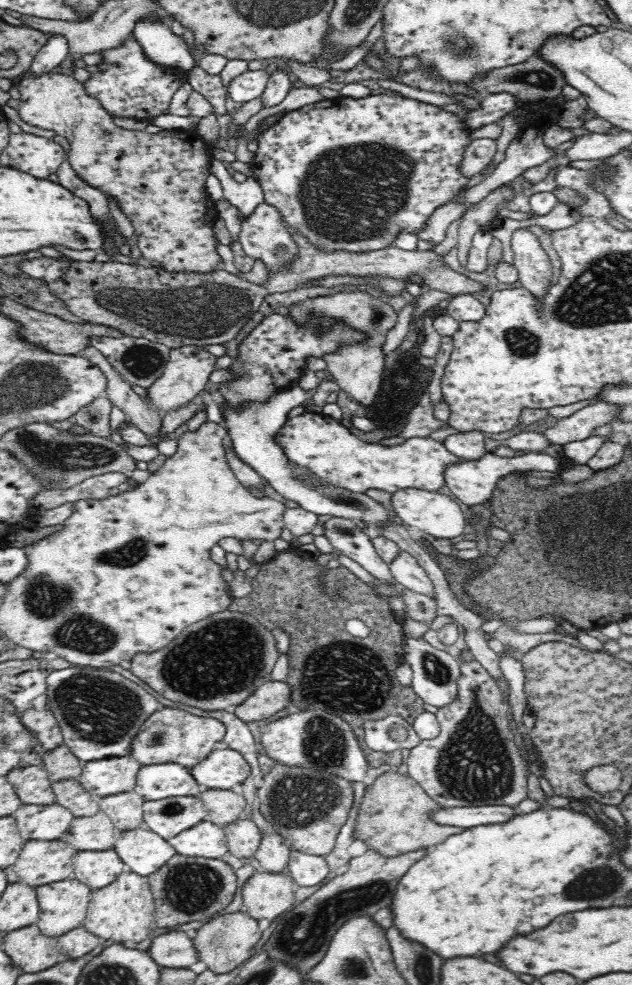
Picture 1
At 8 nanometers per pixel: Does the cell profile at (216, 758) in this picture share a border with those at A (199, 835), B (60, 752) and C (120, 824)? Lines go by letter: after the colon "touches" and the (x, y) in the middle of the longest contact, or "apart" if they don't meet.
A: apart
B: apart
C: apart

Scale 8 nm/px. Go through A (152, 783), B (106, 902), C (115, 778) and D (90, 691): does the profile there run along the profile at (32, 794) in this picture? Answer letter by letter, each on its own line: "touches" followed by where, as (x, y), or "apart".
A: apart
B: apart
C: apart
D: apart

